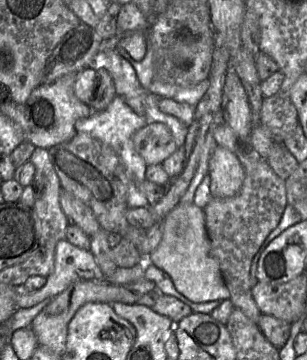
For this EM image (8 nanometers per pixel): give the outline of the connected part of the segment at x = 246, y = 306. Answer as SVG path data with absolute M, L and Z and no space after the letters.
M256 155L252 168L245 170L240 192L233 197L212 198L203 209L211 253L229 289L229 299L256 324L261 312L252 295L251 263L264 240L278 226L287 205L286 181L272 170L267 159Z

